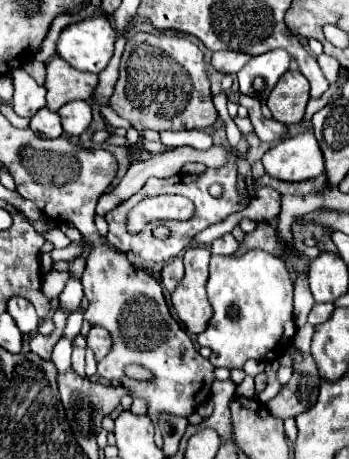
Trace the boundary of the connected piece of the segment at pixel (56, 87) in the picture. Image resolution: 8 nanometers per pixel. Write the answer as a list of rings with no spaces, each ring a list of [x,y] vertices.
[[[54,56],[46,64],[46,106],[50,110],[58,110],[66,102],[72,100],[90,100],[92,92],[98,84],[96,74],[88,72],[76,72],[66,60],[60,60],[60,56]]]

